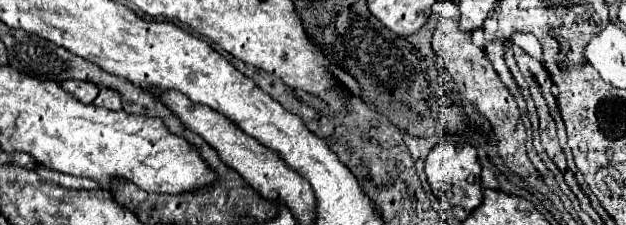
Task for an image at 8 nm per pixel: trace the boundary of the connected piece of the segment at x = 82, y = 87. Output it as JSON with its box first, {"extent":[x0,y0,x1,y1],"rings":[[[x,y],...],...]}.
{"extent":[62,79,100,103],"rings":[[[68,79],[62,83],[62,89],[72,93],[78,101],[82,103],[92,103],[100,91],[98,85],[94,83],[88,83],[88,81],[78,81],[78,79]]]}

